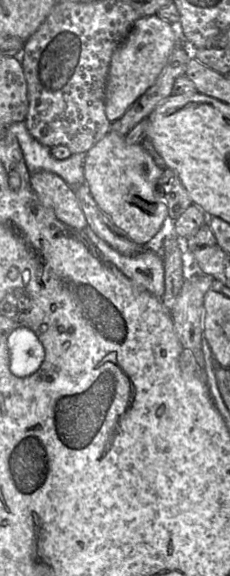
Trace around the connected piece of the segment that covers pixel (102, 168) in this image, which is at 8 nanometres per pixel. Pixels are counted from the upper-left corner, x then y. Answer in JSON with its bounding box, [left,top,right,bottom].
[85,130,170,245]

